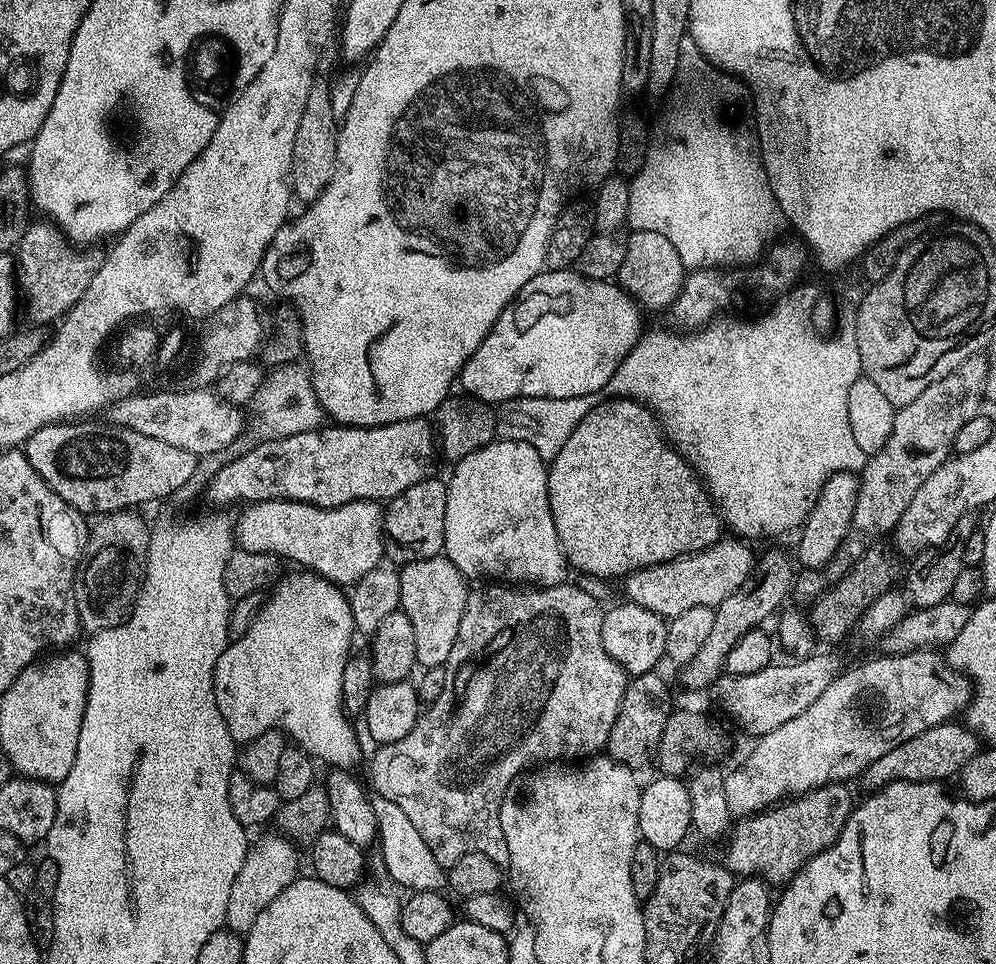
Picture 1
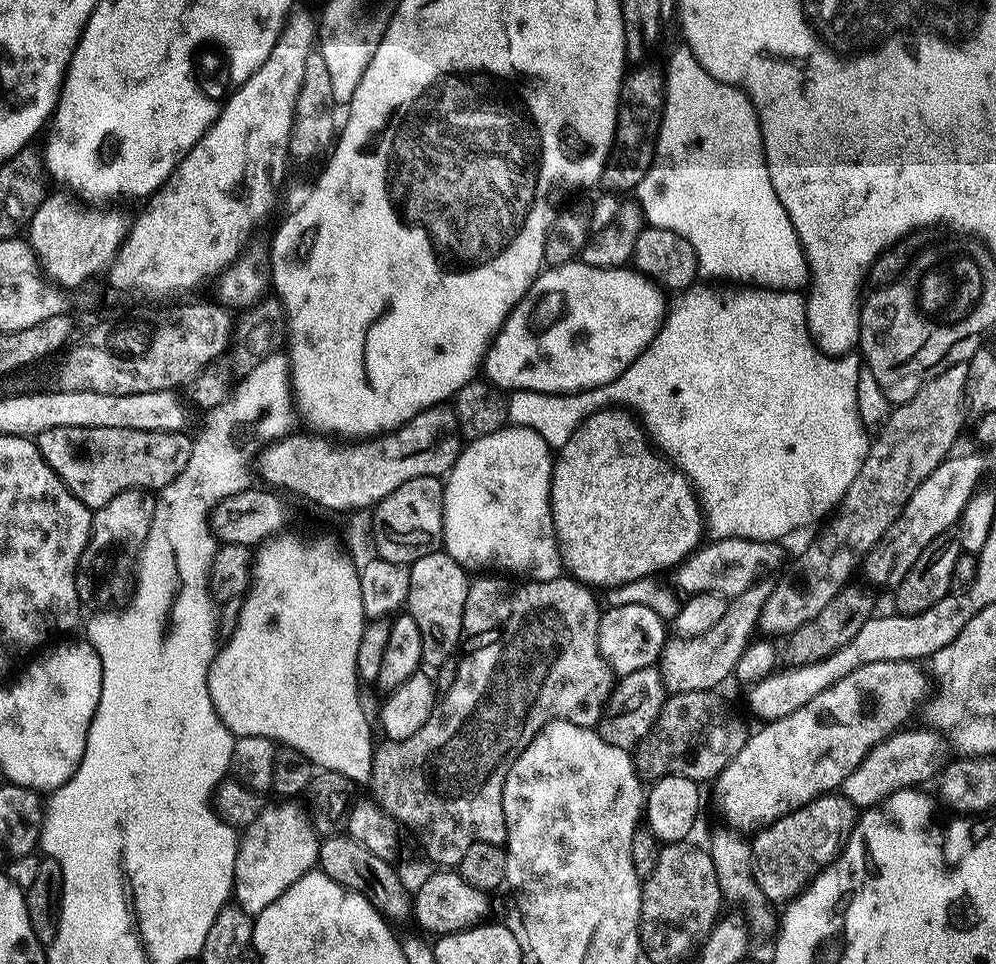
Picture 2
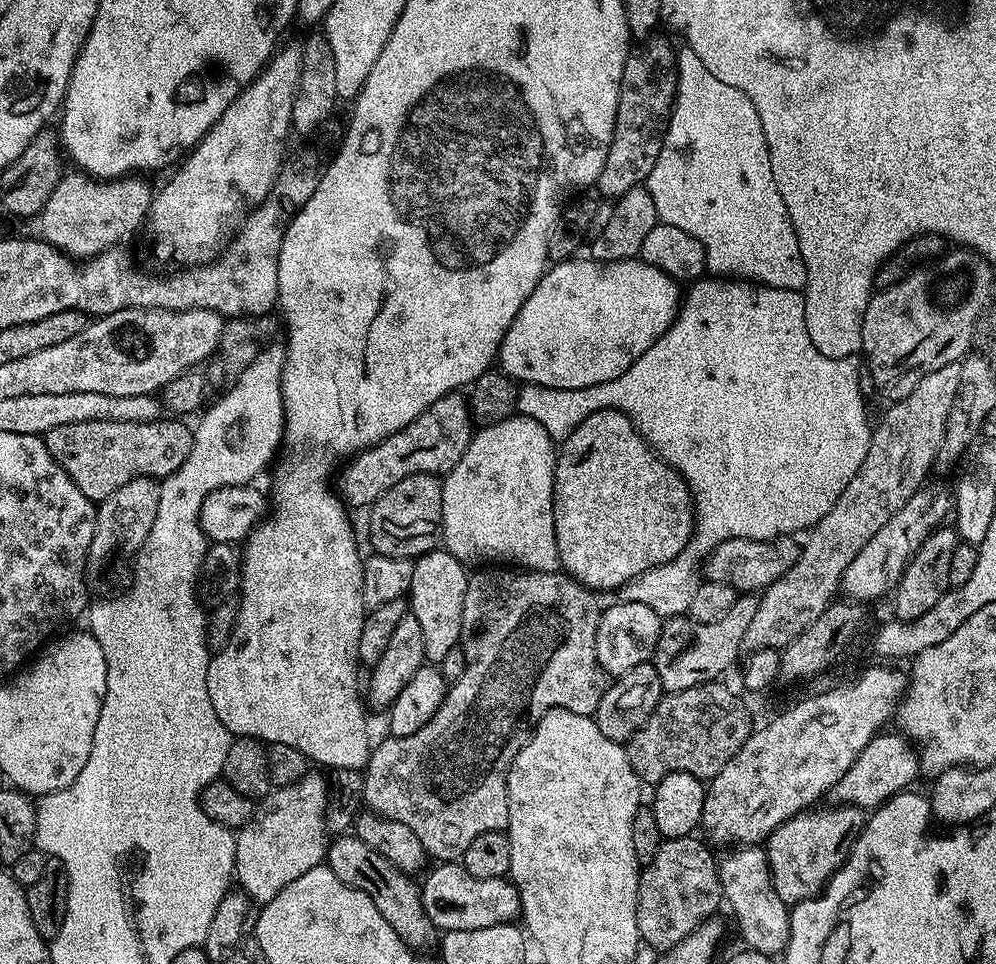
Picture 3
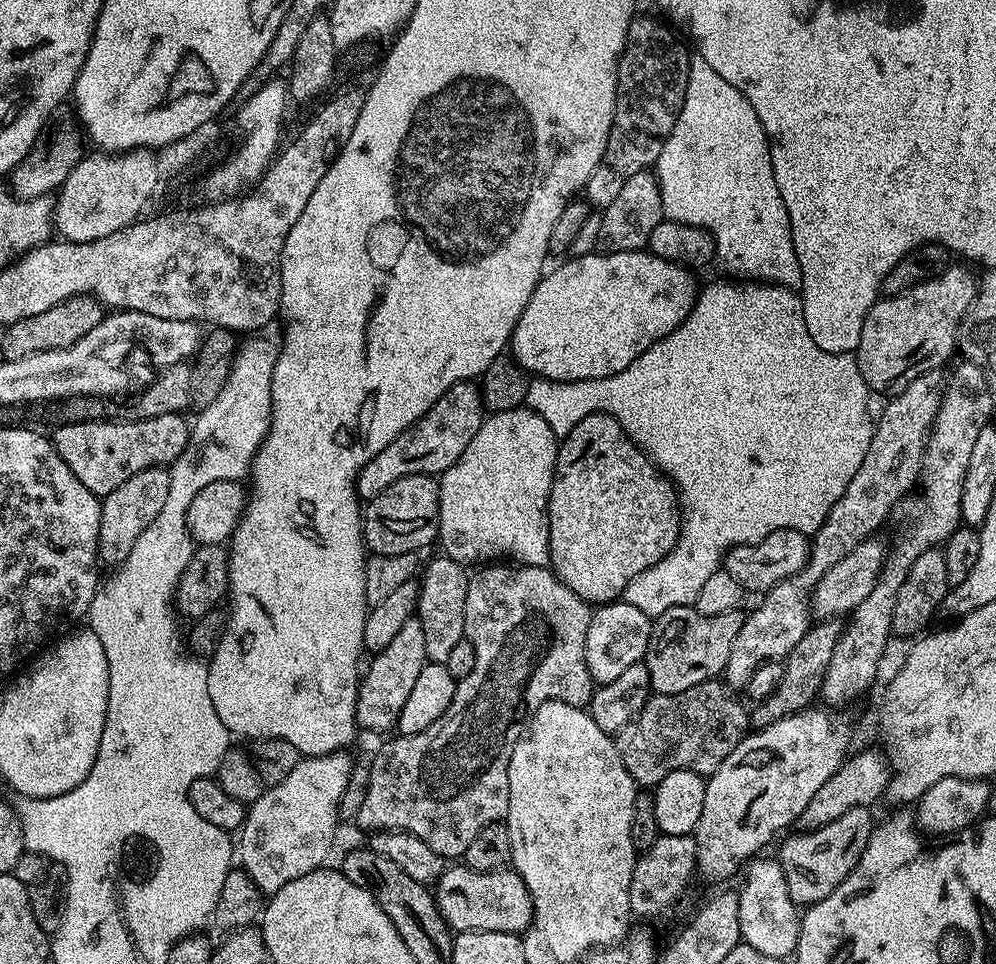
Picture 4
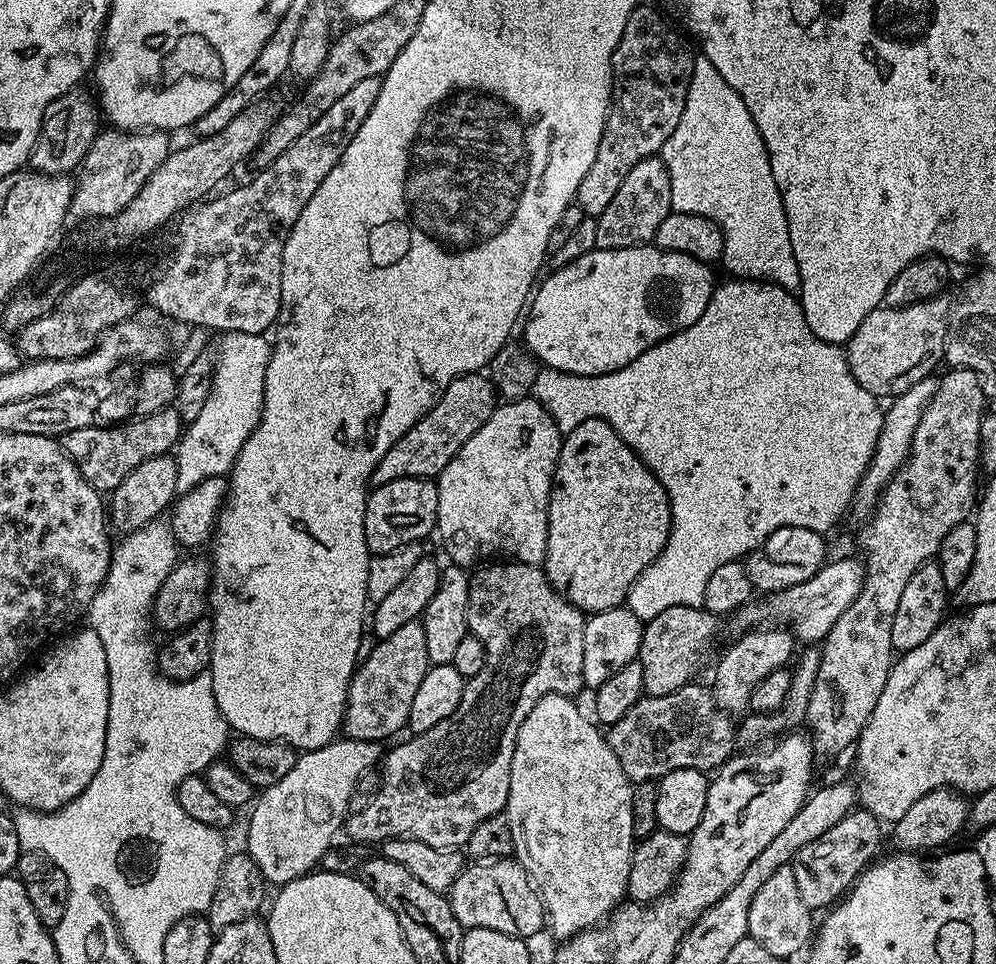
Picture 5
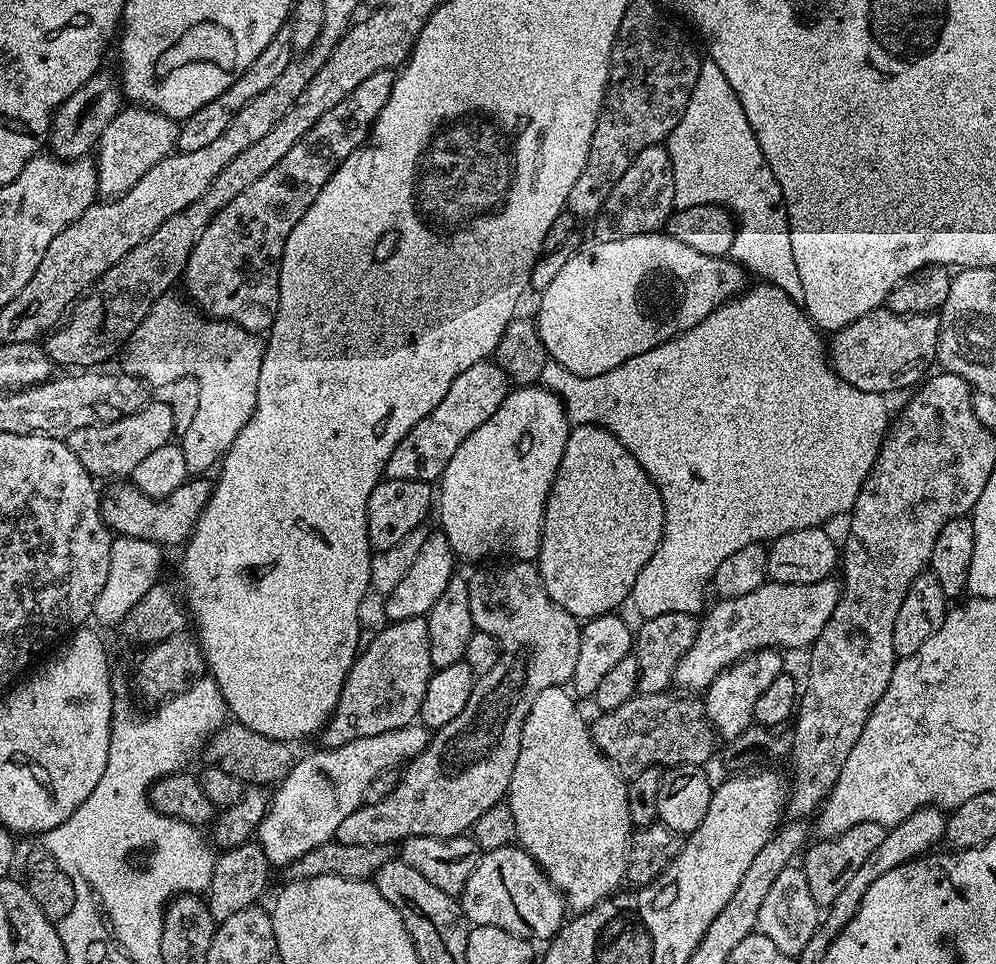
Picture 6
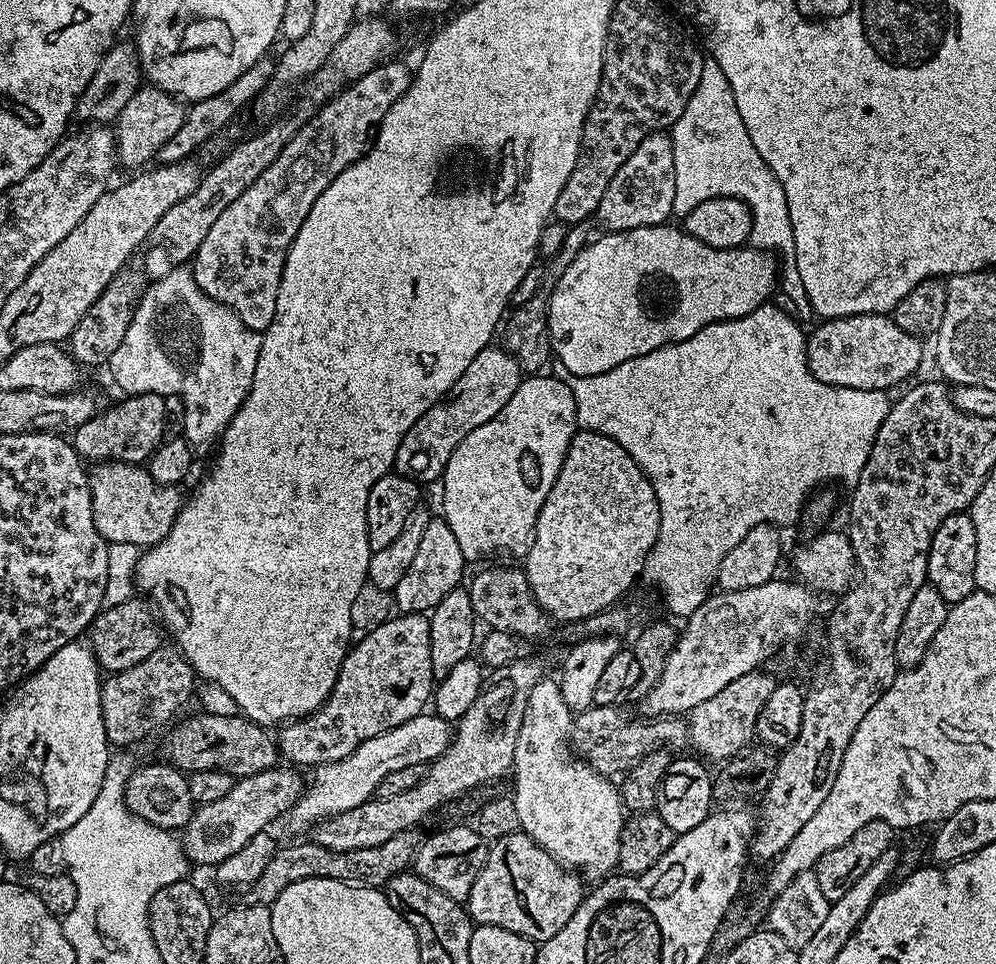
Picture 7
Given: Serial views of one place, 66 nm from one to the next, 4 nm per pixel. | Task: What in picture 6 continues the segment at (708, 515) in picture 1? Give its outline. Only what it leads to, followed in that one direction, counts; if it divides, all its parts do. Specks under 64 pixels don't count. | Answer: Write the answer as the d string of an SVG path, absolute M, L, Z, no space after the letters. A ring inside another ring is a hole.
M596 424L575 425L568 433L568 441L566 442L566 450L562 454L562 462L556 471L548 501L544 504L544 529L542 530L538 567L546 594L550 594L550 598L554 602L558 602L558 606L562 606L562 610L566 610L581 622L590 621L596 616L607 616L615 613L619 609L616 607L623 600L625 603L631 597L634 582L638 578L638 574L642 574L642 566L646 566L646 562L650 562L654 550L660 545L663 533L664 507L662 506L662 498L658 494L654 482L646 474L646 470L642 470L642 466L638 466L634 454L630 454L630 450L626 450L626 446L622 446L622 442L618 442L618 438L614 438L612 432L599 428Z

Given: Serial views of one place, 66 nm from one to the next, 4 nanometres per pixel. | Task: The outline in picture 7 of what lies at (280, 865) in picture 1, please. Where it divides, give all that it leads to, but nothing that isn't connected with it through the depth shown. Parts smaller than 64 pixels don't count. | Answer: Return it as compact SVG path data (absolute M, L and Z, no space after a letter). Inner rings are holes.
M421 714L410 718L410 722L402 722L402 726L394 726L374 738L366 738L349 756L338 762L315 765L313 772L316 773L312 780L310 776L304 793L291 808L293 826L311 829L329 816L337 816L346 810L362 806L375 797L378 782L382 782L386 774L393 770L402 770L405 766L427 765L443 756L453 735L449 721L435 714Z

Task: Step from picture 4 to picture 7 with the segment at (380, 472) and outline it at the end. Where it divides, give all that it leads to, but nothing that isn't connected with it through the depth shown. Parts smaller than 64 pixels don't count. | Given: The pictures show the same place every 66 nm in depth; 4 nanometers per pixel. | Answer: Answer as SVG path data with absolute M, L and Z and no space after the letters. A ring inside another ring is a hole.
M489 346L466 366L466 374L454 382L448 395L438 404L433 404L406 430L406 438L398 446L398 454L394 465L401 476L408 476L421 486L427 486L431 480L439 481L446 470L446 462L450 462L450 454L470 434L470 430L478 430L482 422L490 422L510 397L518 390L522 379L520 364L515 357L503 347Z

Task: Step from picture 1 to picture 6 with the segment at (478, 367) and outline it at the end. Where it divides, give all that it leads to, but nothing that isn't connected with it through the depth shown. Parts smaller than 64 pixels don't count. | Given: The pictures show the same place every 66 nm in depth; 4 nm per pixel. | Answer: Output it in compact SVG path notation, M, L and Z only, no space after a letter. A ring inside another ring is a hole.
M664 230L591 243L577 249L550 286L539 293L540 305L534 314L548 359L579 376L606 374L606 370L614 370L614 366L622 366L622 362L646 354L646 350L654 350L654 346L698 326L702 318L741 295L746 288L746 273L735 260L698 254L698 250L686 246L686 242L678 242L678 238Z

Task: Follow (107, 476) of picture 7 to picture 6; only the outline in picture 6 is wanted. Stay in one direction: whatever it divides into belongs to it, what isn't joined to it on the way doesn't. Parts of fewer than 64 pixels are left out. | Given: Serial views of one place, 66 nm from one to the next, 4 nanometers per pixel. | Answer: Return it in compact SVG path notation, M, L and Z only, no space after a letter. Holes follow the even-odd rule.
M190 478L185 484L178 486L174 494L161 500L152 500L131 482L116 482L108 493L103 493L100 513L105 524L116 536L154 540L161 546L180 546L192 535L198 518L204 513L206 502L212 496L213 481L204 479L208 478Z

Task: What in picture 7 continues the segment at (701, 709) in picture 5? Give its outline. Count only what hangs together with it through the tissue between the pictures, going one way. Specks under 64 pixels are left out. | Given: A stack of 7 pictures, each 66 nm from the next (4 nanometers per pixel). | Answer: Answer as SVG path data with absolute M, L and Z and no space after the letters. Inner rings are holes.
M615 704L593 706L584 712L575 713L570 737L573 752L587 760L595 772L612 778L615 777L615 772L627 774L634 765L639 764L641 758L646 754L657 750L673 750L672 748L684 747L687 749L689 747L687 719L678 716L661 716L659 718L640 716L628 716L624 706Z

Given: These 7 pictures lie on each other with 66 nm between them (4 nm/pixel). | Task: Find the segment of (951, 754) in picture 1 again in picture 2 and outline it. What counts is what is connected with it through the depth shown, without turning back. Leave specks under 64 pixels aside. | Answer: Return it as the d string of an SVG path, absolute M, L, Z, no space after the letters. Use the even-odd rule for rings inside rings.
M931 727L911 728L895 732L889 740L883 740L881 744L874 746L870 754L866 754L866 758L862 758L859 766L852 771L850 778L844 780L842 795L857 810L873 808L890 794L901 792L903 788L920 788L927 780L935 781L939 777L950 756L949 741L944 741L940 737L943 735Z

